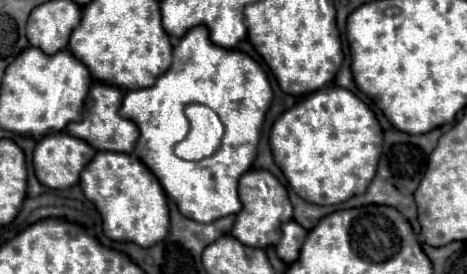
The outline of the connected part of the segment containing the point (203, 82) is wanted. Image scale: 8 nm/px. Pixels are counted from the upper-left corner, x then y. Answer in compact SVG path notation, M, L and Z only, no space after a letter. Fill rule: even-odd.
M199 25L179 39L173 49L171 69L153 87L125 93L119 113L139 125L141 135L135 145L135 155L159 177L165 193L177 203L179 211L199 223L213 223L215 219L241 211L237 183L255 161L261 125L271 99L273 91L263 67L241 51L213 45L207 29ZM191 103L213 109L225 127L221 147L201 161L183 161L175 155L177 141L185 139L187 133L183 111Z

